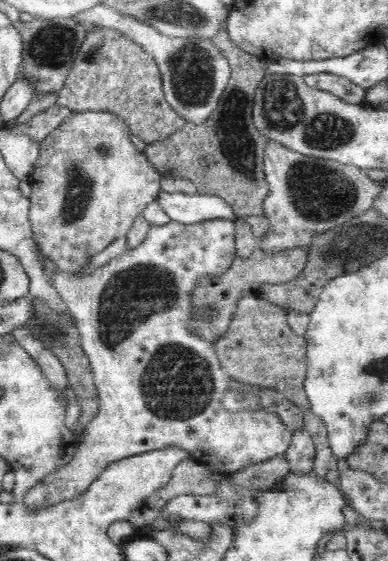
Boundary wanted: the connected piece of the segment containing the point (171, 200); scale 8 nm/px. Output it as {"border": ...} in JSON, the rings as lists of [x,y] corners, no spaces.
{"border":[[[161,191],[157,200],[171,221],[184,225],[216,219],[236,220],[233,209],[223,198],[215,194],[182,194]]]}

